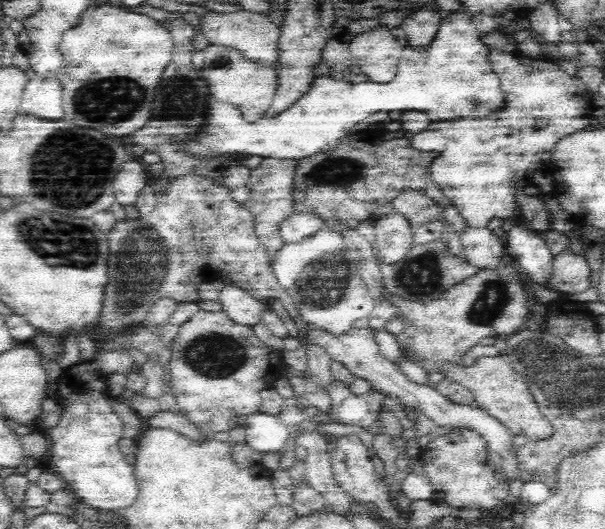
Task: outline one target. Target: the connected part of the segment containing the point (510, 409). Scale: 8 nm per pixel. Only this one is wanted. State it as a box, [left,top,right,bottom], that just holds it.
[442,354,554,442]

